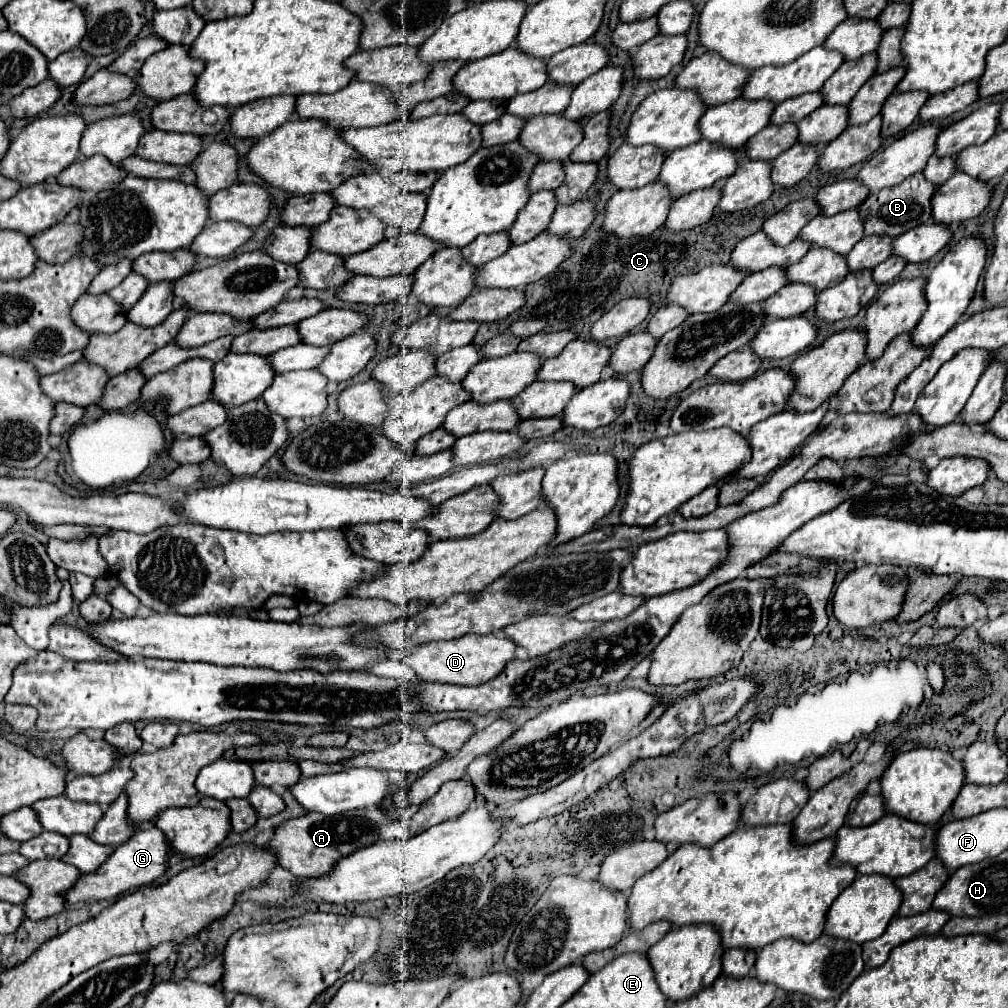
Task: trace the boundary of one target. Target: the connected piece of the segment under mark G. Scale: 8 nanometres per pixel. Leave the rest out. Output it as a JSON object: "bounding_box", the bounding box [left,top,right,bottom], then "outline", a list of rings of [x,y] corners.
{"bounding_box":[61,827,169,907],"outline":[[[157,827],[137,831],[123,845],[119,845],[95,873],[81,875],[69,891],[61,893],[63,899],[65,899],[65,905],[73,907],[77,903],[85,903],[85,901],[91,901],[91,899],[103,901],[103,899],[119,897],[121,893],[139,889],[143,885],[149,885],[151,881],[155,881],[157,877],[161,877],[165,873],[167,853],[169,853],[169,845],[165,841],[165,835]]]}

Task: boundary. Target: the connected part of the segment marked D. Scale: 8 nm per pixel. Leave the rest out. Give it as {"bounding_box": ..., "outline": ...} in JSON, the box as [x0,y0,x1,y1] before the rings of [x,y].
{"bounding_box":[405,635,515,685],"outline":[[[463,635],[453,641],[433,641],[417,647],[409,655],[405,655],[405,663],[415,671],[415,675],[423,681],[439,681],[439,683],[455,683],[455,685],[481,685],[495,675],[499,675],[507,661],[515,657],[515,647],[511,639],[497,635]]]}

